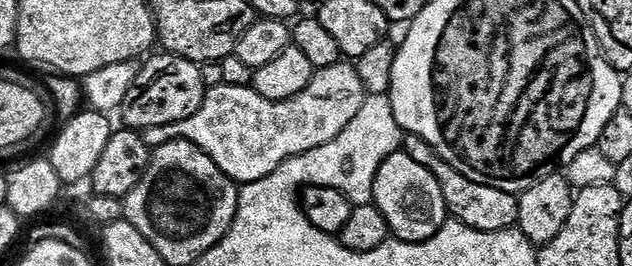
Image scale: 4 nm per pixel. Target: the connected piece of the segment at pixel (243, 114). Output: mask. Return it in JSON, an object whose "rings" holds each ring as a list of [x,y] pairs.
{"rings":[[[343,60],[317,71],[313,80],[296,96],[283,102],[269,102],[250,86],[221,85],[206,91],[204,104],[188,120],[164,124],[145,131],[151,148],[177,138],[196,144],[235,182],[264,180],[292,156],[336,140],[360,112],[368,95],[358,75],[357,65]]]}

